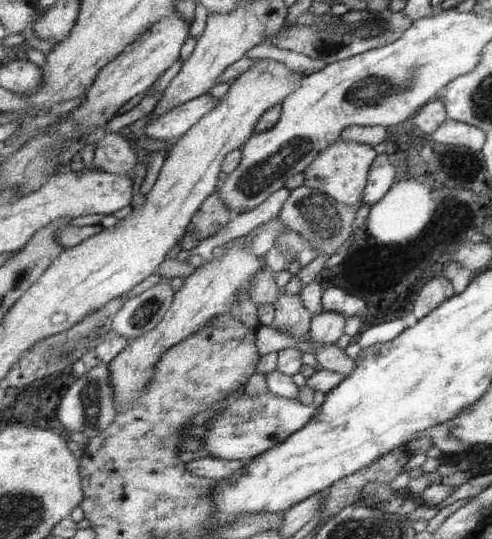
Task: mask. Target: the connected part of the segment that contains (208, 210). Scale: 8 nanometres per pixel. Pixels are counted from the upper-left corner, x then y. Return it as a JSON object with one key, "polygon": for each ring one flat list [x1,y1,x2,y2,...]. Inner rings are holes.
{"polygon":[[214,192,204,203,201,204,200,210,196,212,193,222,190,222,185,234,194,234,199,241,204,238,210,238,217,233,232,217,234,213,230,206,222,204,218,194]]}

